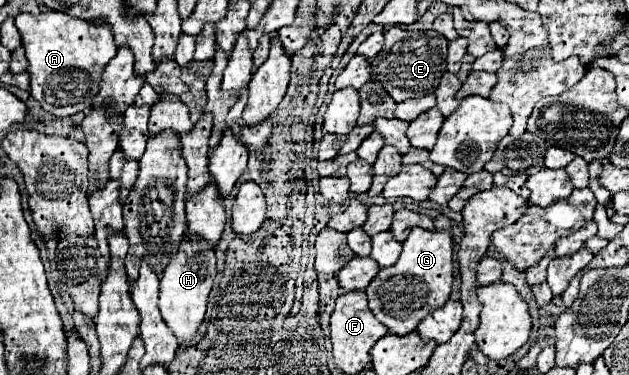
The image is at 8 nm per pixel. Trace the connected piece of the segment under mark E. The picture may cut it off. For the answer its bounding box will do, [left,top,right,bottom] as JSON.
[371,26,447,102]

